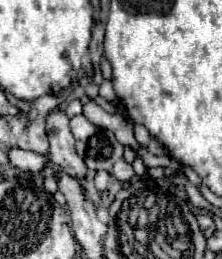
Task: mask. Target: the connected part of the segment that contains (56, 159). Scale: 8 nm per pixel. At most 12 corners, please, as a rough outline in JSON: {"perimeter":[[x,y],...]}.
{"perimeter":[[47,115],[49,159],[79,179],[94,177],[75,151],[69,117]]}

